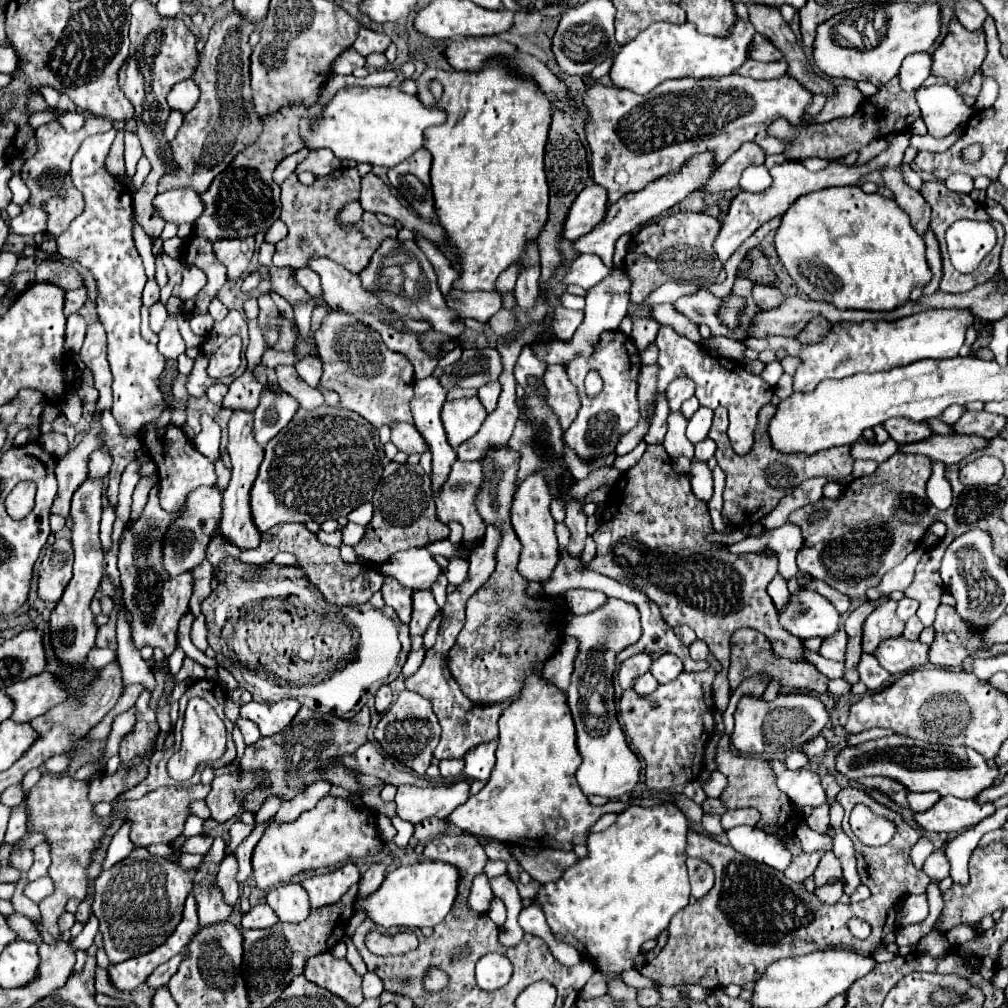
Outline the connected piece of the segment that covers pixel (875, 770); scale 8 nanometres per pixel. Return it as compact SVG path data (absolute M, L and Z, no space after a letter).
M884 736L856 746L846 746L836 756L836 772L848 780L860 776L882 776L900 782L910 792L938 792L940 796L976 798L984 788L994 784L998 770L990 770L986 760L972 748L928 744L904 736Z

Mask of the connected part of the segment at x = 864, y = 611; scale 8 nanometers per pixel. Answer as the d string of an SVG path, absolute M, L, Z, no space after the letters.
M864 602L858 608L854 608L844 624L844 630L848 634L848 648L846 648L846 660L844 660L844 680L848 684L854 684L860 680L858 676L858 662L860 662L860 654L862 654L862 626L866 616L874 610L874 604Z

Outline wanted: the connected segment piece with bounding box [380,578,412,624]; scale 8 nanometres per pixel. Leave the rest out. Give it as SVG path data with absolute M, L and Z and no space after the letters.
M384 580L382 588L382 598L386 602L386 606L392 606L398 614L398 618L408 624L410 614L412 614L412 590L404 588L402 584L396 584L396 580Z

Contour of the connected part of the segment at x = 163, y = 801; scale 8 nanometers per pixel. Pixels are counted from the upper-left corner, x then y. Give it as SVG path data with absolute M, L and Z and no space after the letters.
M196 784L190 788L182 786L168 786L168 788L156 788L142 796L140 800L130 800L126 804L118 804L118 810L126 814L126 820L132 822L132 832L130 840L136 846L152 846L152 844L168 844L176 836L184 832L186 818L190 816L190 804L194 800L204 800L206 794L210 792L210 786L206 784Z

